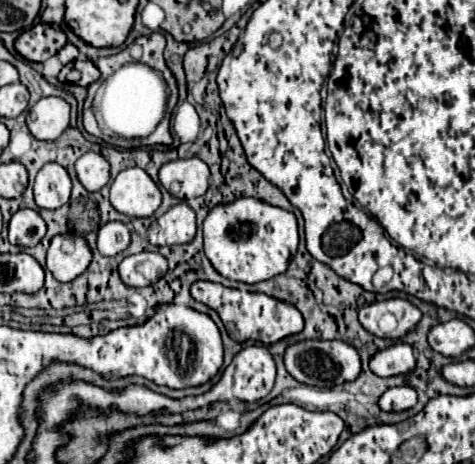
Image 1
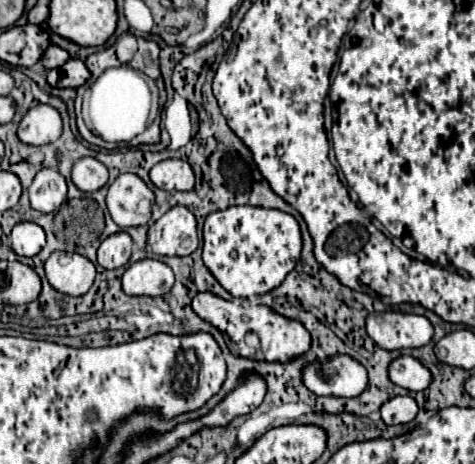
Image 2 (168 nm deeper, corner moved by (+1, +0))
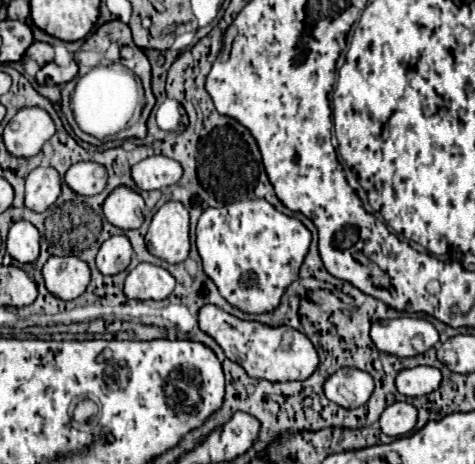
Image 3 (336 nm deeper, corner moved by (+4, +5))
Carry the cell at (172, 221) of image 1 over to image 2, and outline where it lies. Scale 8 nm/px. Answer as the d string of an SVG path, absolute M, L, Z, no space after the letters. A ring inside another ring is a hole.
M183 205L171 207L149 227L147 243L155 255L191 255L199 245L193 213Z

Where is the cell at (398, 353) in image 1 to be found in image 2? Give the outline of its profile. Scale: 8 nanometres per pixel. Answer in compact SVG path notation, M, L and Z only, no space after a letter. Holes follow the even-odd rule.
M403 355L391 363L389 377L395 385L407 391L423 391L431 385L431 371L423 367L415 357Z

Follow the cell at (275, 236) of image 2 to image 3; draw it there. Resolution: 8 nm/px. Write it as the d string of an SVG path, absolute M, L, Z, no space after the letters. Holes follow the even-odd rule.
M244 200L244 202L234 202L222 208L208 208L200 216L198 228L196 228L196 246L202 258L206 276L218 286L220 294L232 306L238 306L240 310L250 314L270 312L278 306L286 286L298 278L298 268L308 252L310 238L312 236L308 228L300 220L278 212L266 200Z

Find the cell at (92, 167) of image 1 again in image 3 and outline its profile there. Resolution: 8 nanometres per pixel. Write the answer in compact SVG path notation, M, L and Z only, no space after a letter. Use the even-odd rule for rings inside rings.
M76 162L68 168L64 180L80 196L100 194L106 186L106 168L96 162Z

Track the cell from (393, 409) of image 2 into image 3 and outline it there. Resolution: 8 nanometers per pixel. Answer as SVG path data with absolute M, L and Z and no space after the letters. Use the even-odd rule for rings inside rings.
M394 402L380 414L380 428L386 436L402 436L416 424L416 408L408 402Z

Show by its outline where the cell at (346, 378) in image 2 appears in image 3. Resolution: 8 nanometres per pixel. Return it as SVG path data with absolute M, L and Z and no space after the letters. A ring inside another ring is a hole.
M340 368L324 382L324 394L328 396L328 400L344 408L362 406L370 398L372 390L372 376L358 368Z

